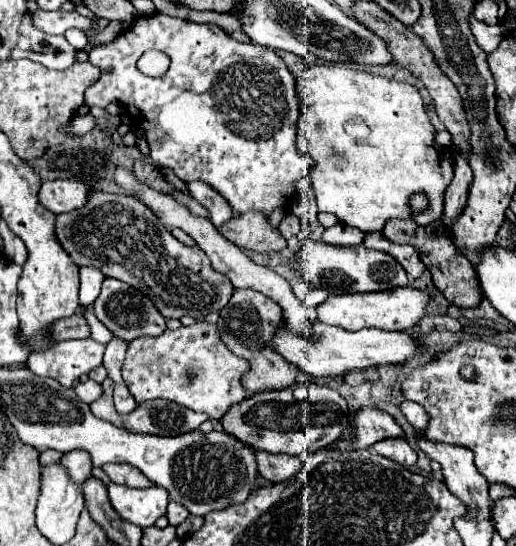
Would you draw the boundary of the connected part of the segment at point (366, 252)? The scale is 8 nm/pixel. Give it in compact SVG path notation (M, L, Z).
M303 239L303 247L297 259L291 261L295 269L301 267L301 277L307 283L329 291L331 295L345 295L345 293L363 293L363 291L385 291L393 287L407 285L405 269L391 257L389 253L367 249L363 245L355 247L333 247L325 245L323 241Z

